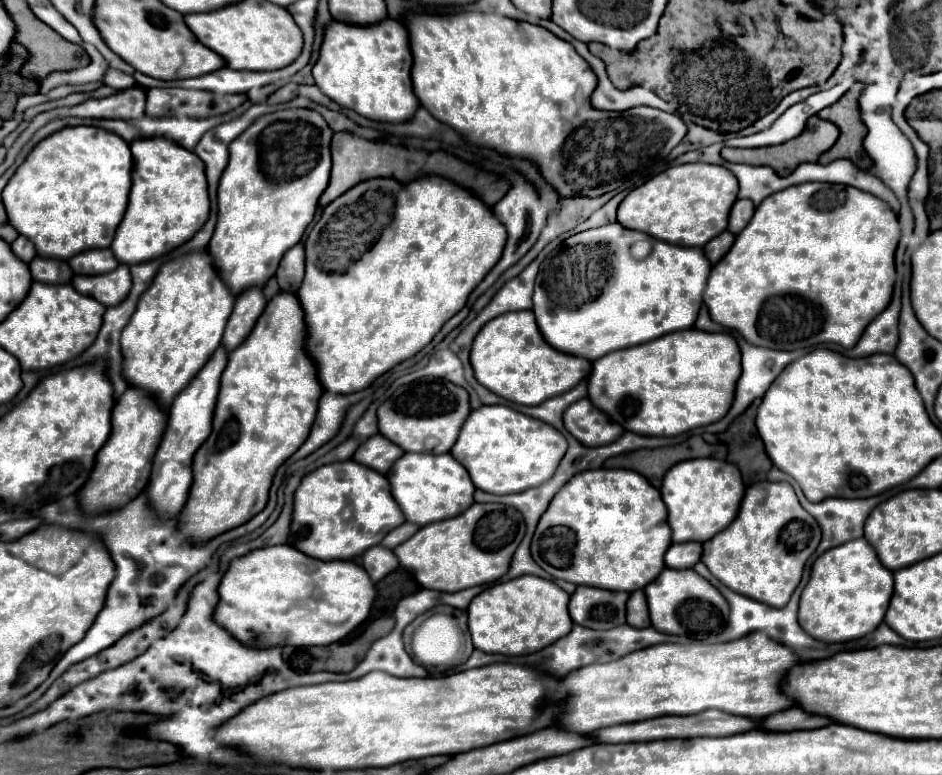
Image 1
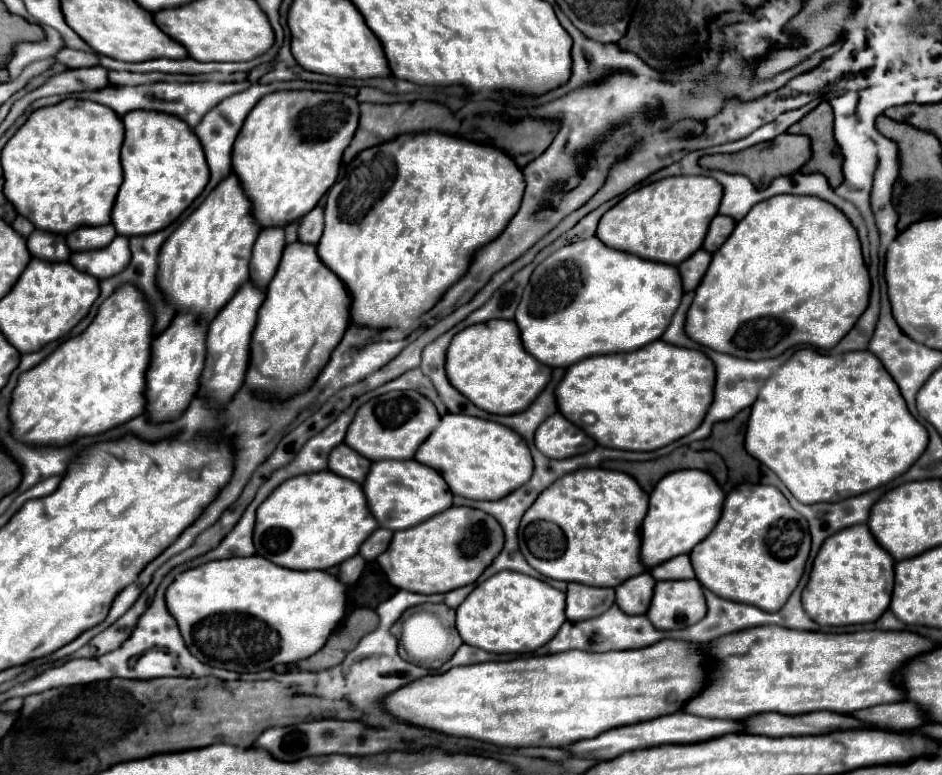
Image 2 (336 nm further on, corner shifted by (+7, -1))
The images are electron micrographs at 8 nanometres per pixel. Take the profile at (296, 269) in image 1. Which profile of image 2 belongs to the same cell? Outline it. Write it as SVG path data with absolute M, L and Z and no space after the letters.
M317 206L313 208L313 212L309 212L297 230L297 240L303 244L317 244L317 240L321 238L321 228L323 228L323 208Z

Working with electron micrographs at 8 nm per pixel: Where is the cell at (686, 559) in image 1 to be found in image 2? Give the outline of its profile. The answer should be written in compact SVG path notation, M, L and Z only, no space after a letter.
M679 554L655 568L651 568L651 576L655 580L687 580L687 578L695 578L691 560L687 554Z

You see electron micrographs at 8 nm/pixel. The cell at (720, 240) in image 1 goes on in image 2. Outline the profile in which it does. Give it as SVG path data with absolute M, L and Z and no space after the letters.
M699 248L691 258L687 258L685 262L681 262L677 268L681 272L681 280L683 280L683 288L685 292L695 290L701 282L701 278L705 276L707 268L711 262L711 252L707 252L705 248Z

